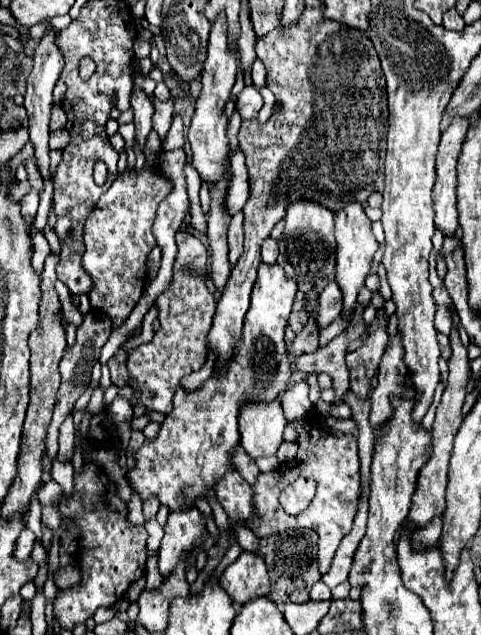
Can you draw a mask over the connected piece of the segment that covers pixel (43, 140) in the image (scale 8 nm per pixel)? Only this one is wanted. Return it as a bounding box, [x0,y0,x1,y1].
[25,32,63,232]

